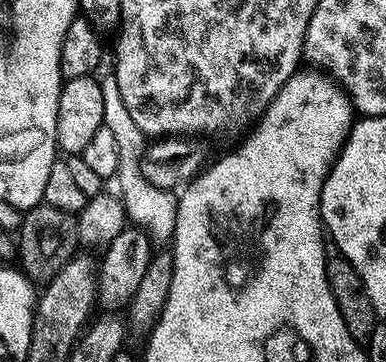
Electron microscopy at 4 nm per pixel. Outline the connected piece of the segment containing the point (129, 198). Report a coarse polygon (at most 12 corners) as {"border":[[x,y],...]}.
{"border":[[101,81],[125,219],[155,245],[173,237],[175,193],[145,176],[148,138],[116,81]]}

